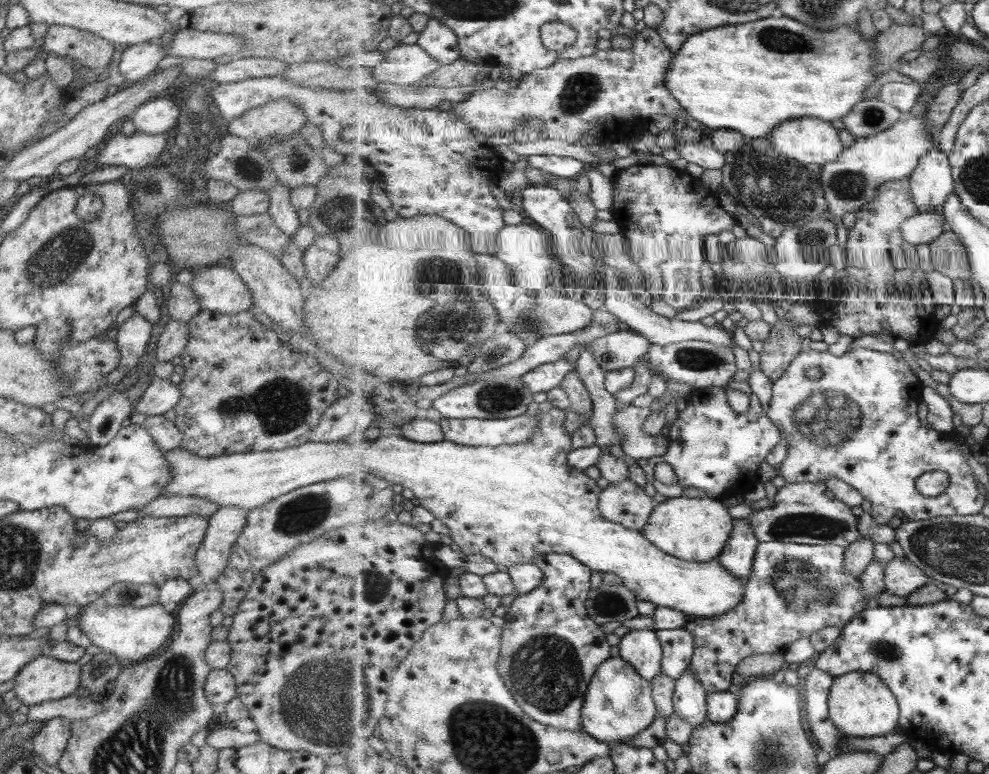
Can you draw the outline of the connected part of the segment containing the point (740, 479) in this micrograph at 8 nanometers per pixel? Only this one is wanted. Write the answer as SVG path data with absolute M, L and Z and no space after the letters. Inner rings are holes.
M732 380L728 388L692 390L686 408L678 413L677 420L668 427L668 451L661 458L637 460L656 492L667 498L677 498L683 496L687 488L697 488L707 496L722 498L724 495L741 494L759 482L759 464L781 442L781 431L769 419L768 412L763 411L761 400L751 390L749 382ZM728 388L748 395L748 411L738 414L731 408L727 398ZM659 462L667 462L672 467L677 477L675 484L663 484L655 478L655 466Z

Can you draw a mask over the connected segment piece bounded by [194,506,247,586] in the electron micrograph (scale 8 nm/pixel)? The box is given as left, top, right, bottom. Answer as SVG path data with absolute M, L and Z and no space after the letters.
M220 506L208 518L203 540L194 558L203 585L210 586L227 566L233 543L245 526L246 513L236 506Z

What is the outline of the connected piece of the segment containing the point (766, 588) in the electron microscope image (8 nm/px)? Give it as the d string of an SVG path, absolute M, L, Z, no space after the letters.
M779 541L760 543L741 605L723 616L709 619L699 617L699 620L686 626L696 640L696 654L688 669L701 680L708 694L727 692L732 685L733 674L745 658L759 654L784 655L795 640L809 637L829 626L843 629L853 618L871 608L870 602L873 600L864 597L861 578L848 573L847 563L844 562L846 552L844 546L837 544L810 545Z

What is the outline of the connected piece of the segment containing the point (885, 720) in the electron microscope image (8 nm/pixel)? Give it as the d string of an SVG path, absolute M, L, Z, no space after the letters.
M856 671L835 677L828 705L832 721L846 736L887 736L895 733L897 726L900 726L900 703L896 695L878 675L872 673Z

